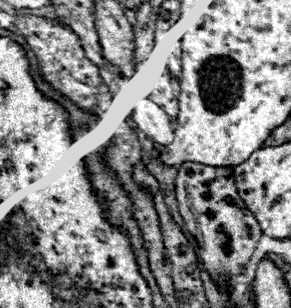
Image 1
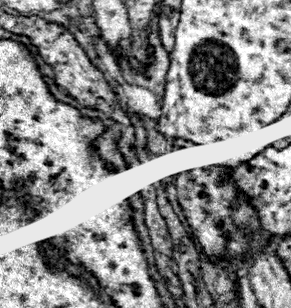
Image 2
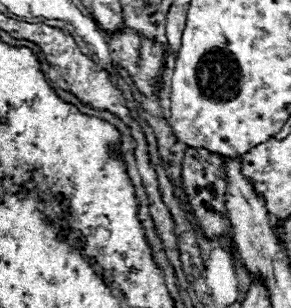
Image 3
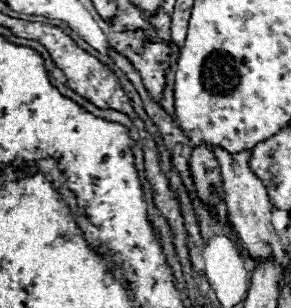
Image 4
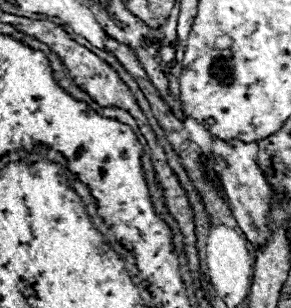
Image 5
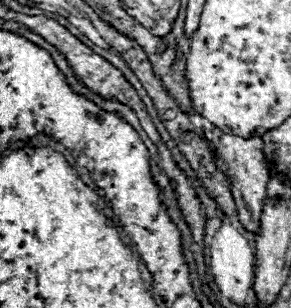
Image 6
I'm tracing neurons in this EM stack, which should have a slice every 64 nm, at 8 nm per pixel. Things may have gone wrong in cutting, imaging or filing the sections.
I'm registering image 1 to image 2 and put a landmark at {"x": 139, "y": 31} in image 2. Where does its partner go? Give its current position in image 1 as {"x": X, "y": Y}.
{"x": 138, "y": 31}

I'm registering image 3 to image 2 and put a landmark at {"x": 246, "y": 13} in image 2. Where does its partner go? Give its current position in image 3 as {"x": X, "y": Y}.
{"x": 250, "y": 21}

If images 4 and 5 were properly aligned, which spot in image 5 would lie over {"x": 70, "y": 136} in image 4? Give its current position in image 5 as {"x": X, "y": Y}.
{"x": 70, "y": 136}

